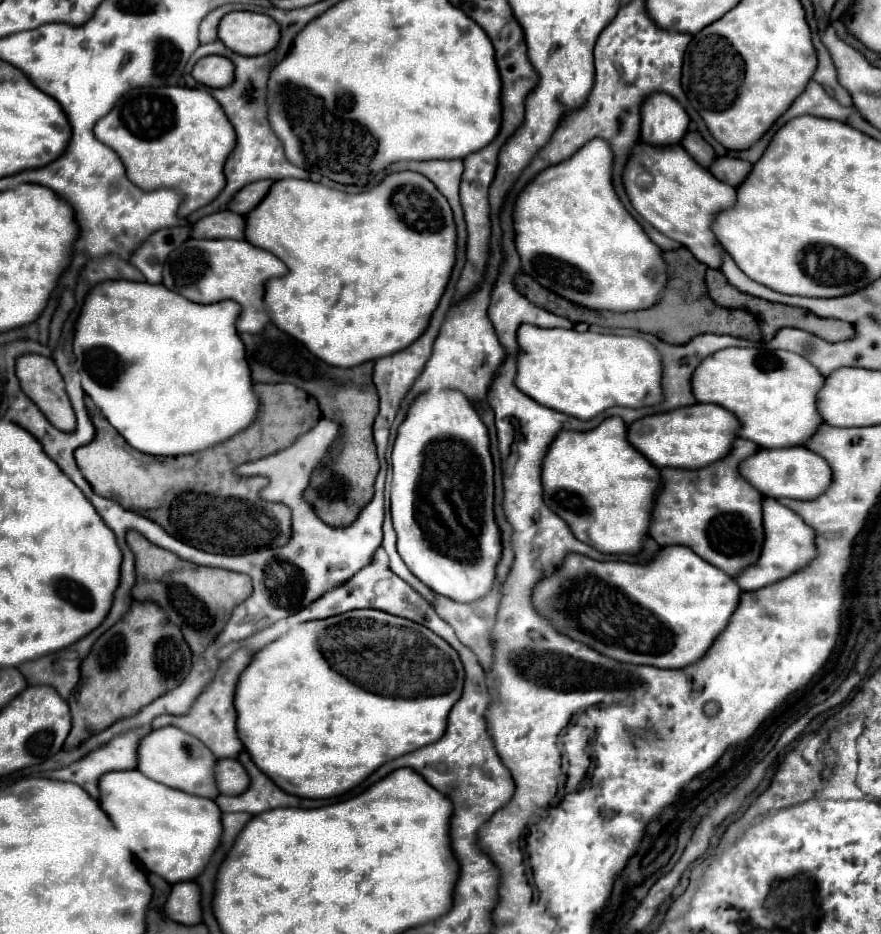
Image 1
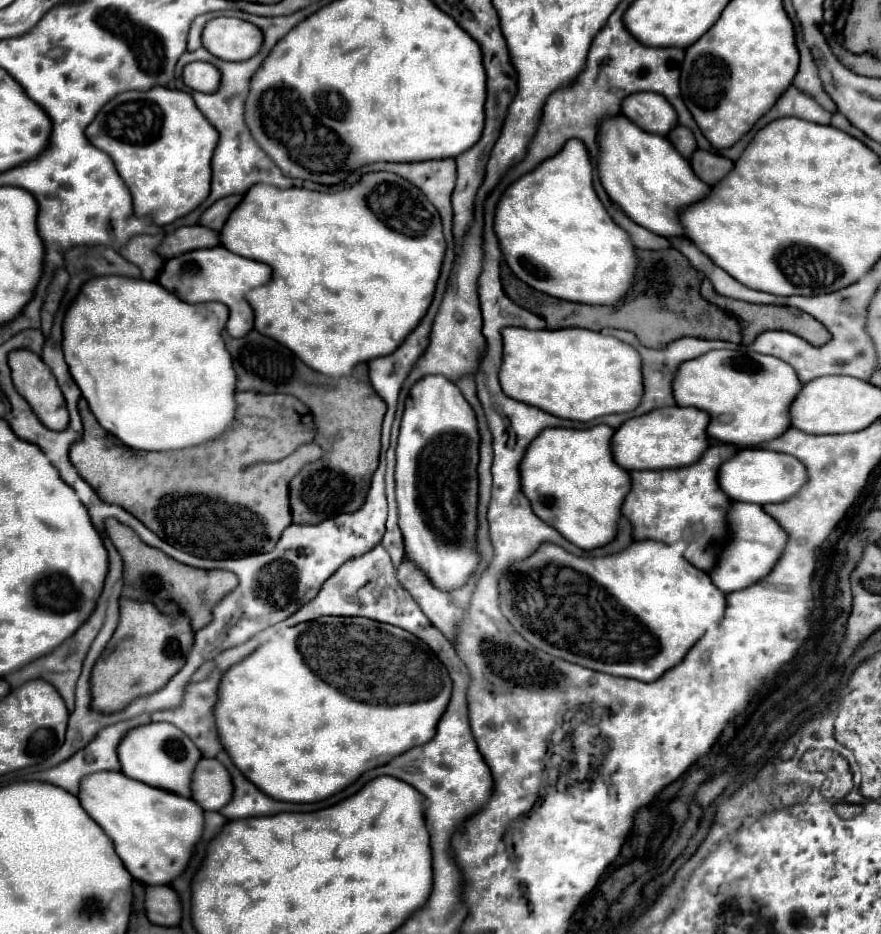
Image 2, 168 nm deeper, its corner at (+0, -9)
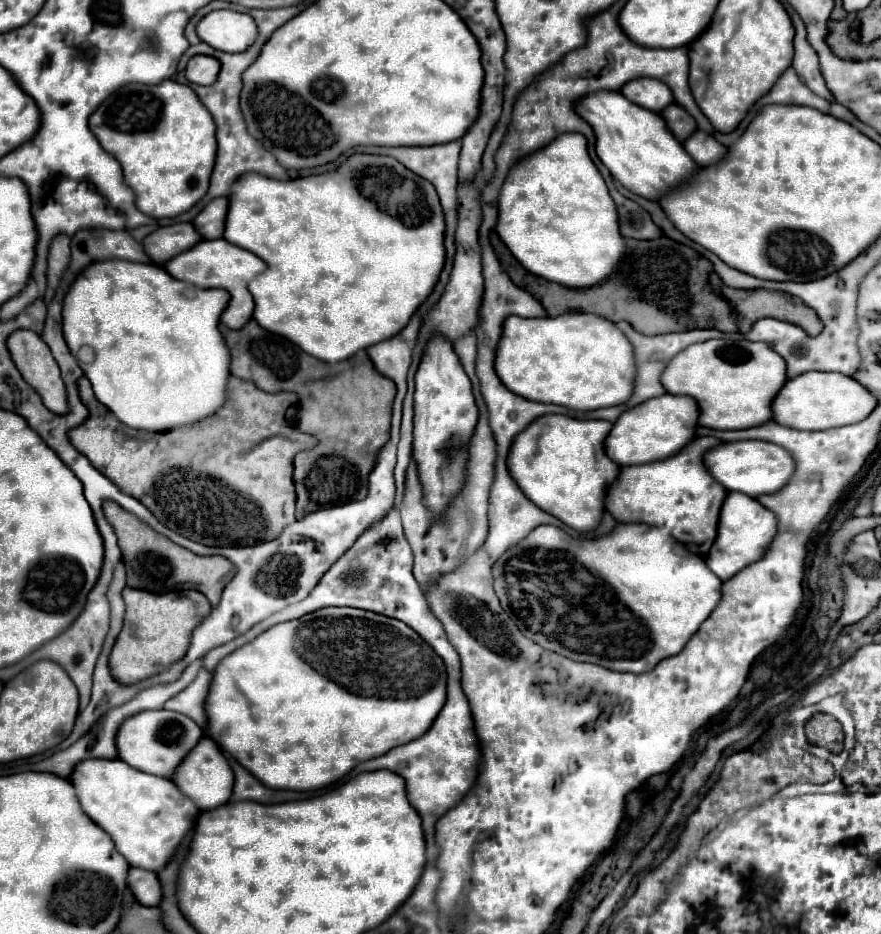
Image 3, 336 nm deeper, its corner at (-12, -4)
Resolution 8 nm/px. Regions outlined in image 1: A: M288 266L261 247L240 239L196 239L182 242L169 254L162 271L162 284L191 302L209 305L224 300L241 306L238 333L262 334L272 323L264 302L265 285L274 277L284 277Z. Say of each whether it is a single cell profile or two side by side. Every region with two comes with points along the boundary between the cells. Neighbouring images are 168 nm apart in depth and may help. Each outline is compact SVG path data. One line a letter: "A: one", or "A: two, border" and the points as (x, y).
A: one

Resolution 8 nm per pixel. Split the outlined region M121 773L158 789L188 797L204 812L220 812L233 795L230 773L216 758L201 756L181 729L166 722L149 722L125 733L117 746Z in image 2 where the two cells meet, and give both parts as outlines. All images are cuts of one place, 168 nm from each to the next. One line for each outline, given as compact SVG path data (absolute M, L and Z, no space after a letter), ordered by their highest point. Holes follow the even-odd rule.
M149 722L125 733L117 746L121 773L158 789L190 798L190 776L201 751L181 729L166 722Z
M202 756L190 776L190 798L204 812L220 812L233 795L230 773L216 758Z

